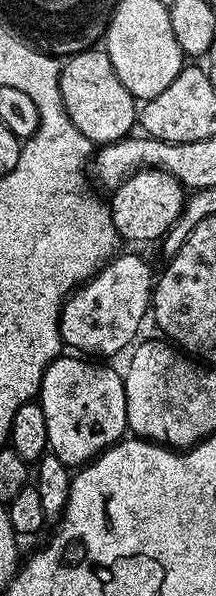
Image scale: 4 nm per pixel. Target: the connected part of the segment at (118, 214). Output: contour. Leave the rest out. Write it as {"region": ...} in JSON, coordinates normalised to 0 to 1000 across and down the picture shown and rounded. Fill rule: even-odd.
{"region":[[[681,280],[625,287],[602,299],[565,304],[565,310],[532,314],[514,327],[519,369],[542,396],[560,403],[616,401],[630,408],[685,408],[699,401],[755,403],[806,371],[833,367],[861,317],[787,290]]]}

